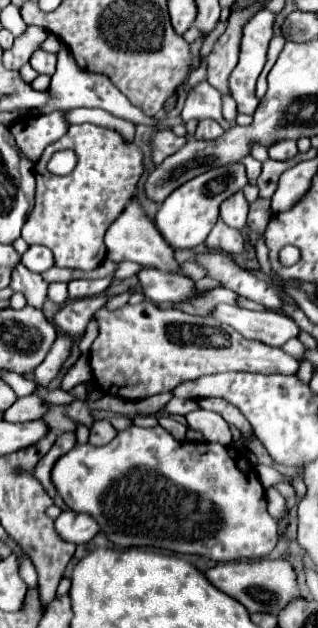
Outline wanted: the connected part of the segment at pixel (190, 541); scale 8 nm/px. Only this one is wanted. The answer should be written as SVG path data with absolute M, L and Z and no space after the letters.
M160 425L154 429L144 427L130 427L126 431L120 431L108 445L94 447L90 443L76 445L72 451L62 455L52 469L52 483L58 491L58 495L64 499L64 503L72 511L86 511L94 519L98 519L98 525L102 527L102 533L116 545L116 547L156 547L172 553L186 553L186 555L202 555L212 561L240 561L240 559L258 559L266 557L278 543L278 523L270 517L266 511L266 495L264 487L258 481L256 467L250 463L250 459L244 455L244 451L236 449L234 445L220 445L220 443L190 443L190 441L176 441L166 429Z

